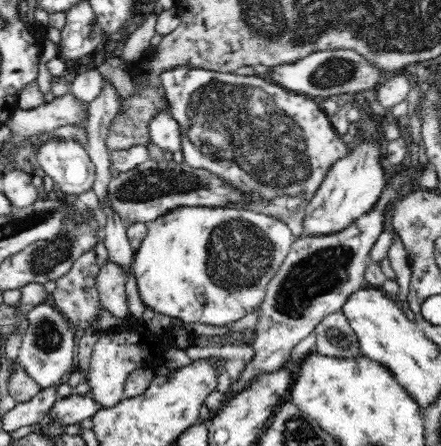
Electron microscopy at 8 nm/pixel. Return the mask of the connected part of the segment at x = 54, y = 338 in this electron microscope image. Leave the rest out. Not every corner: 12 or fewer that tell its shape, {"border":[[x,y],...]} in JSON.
{"border":[[53,307],[29,311],[17,364],[48,388],[74,367],[75,329]]}

